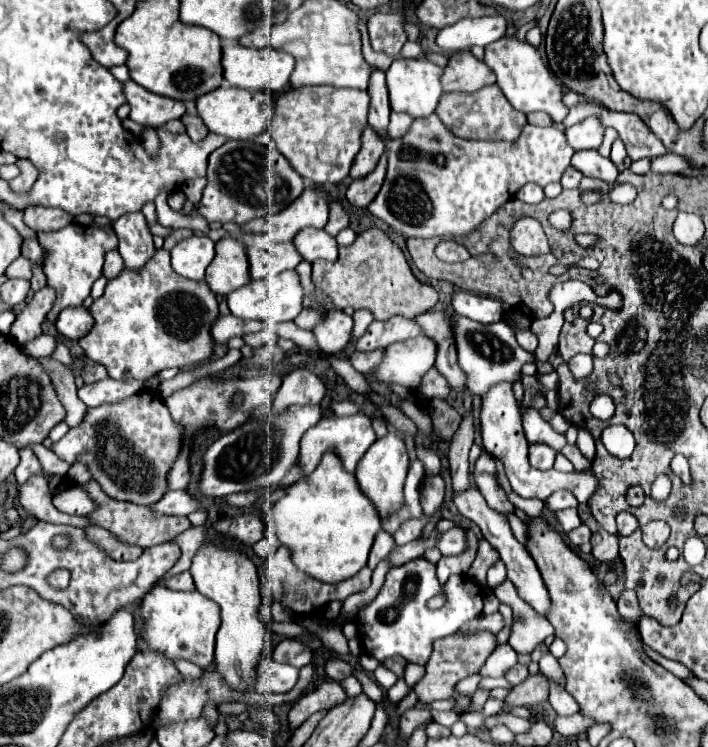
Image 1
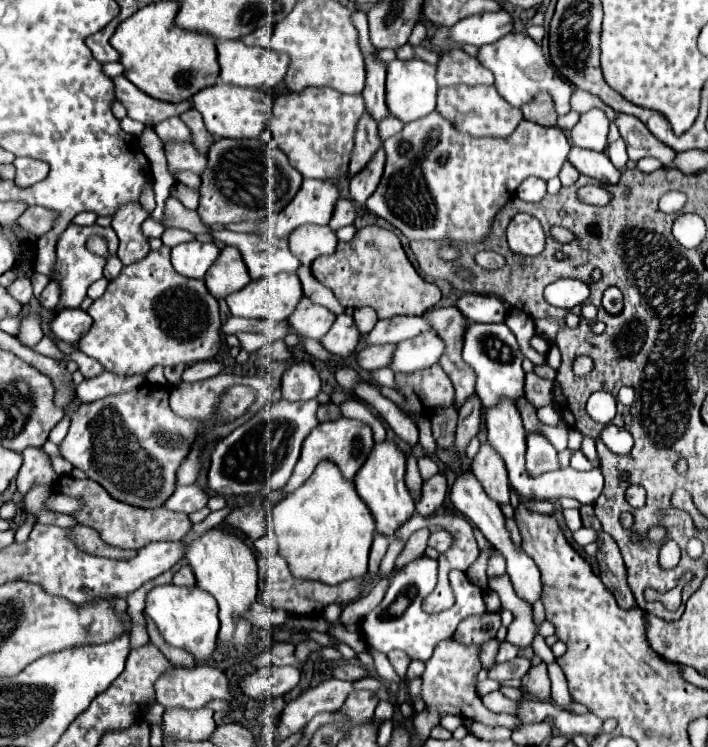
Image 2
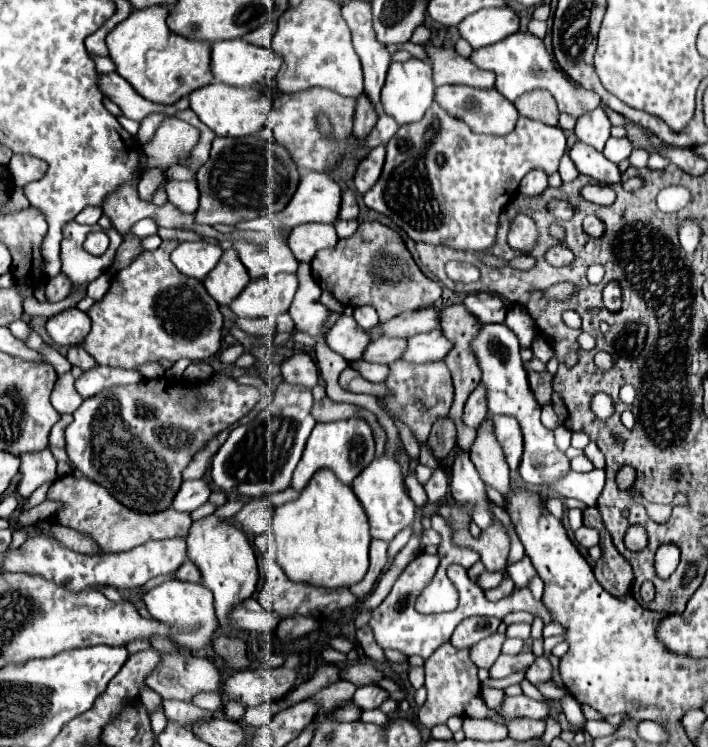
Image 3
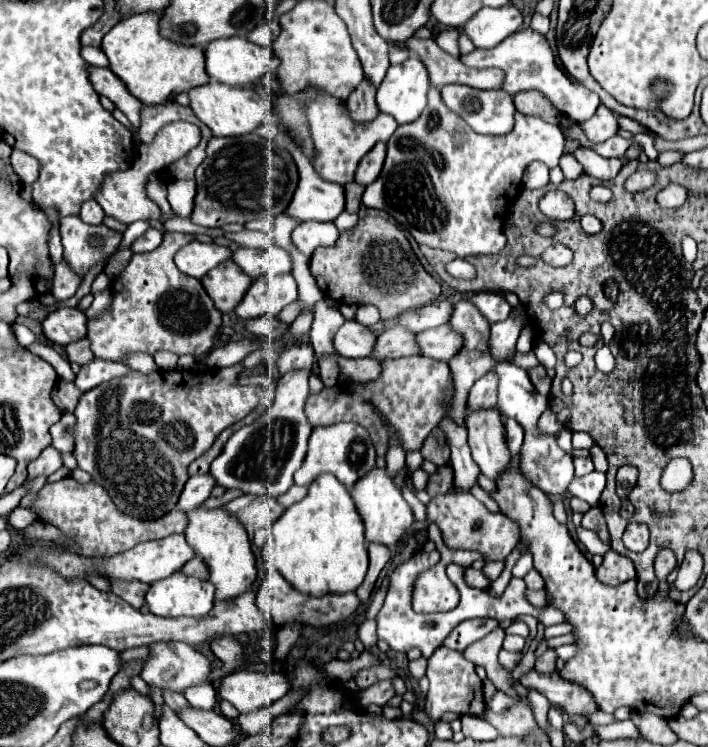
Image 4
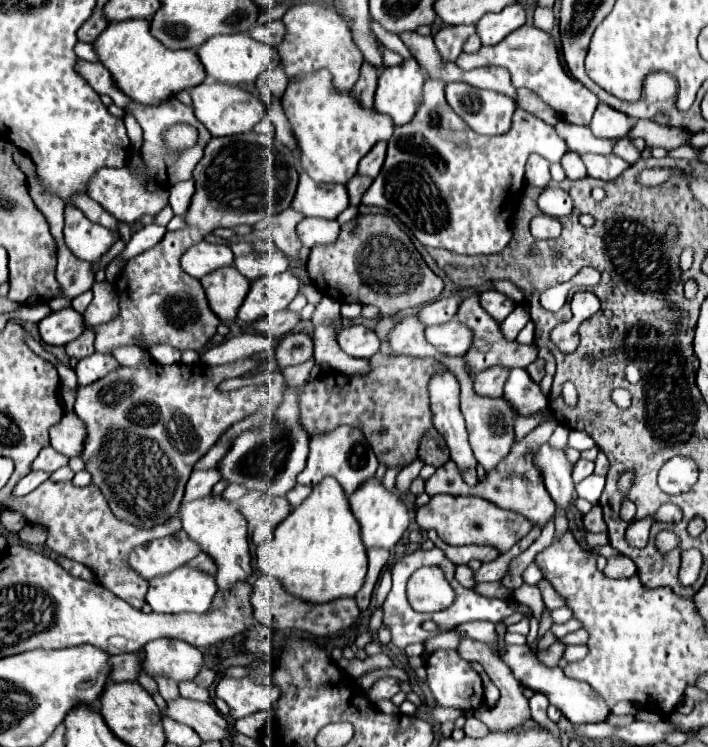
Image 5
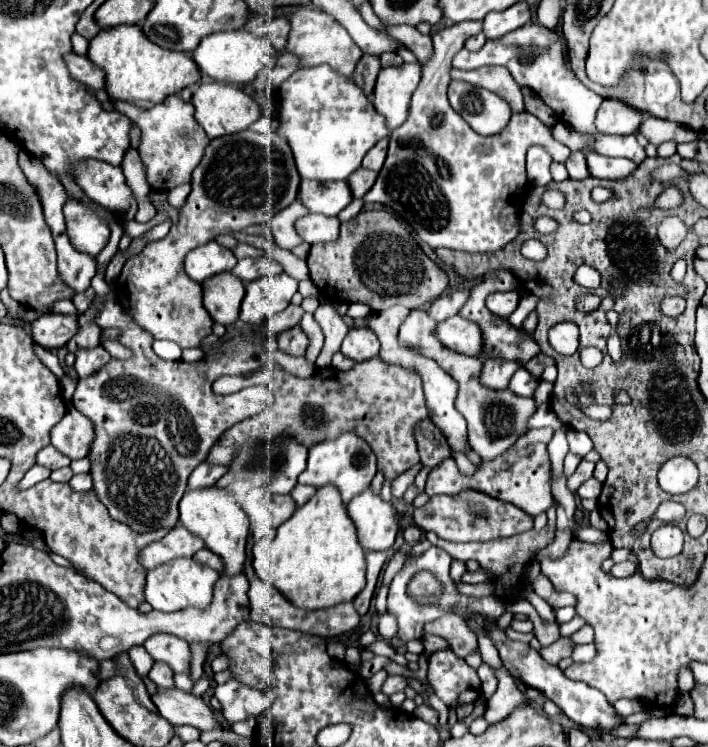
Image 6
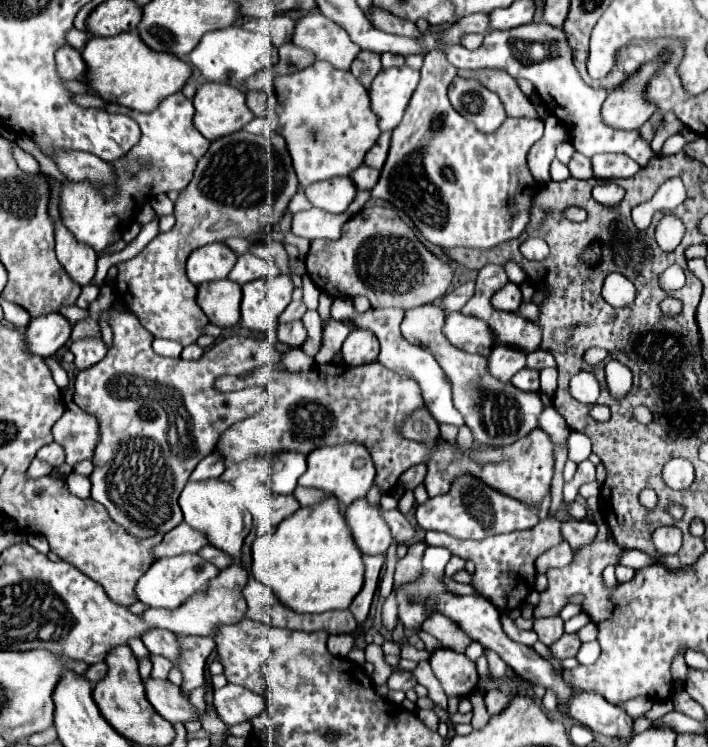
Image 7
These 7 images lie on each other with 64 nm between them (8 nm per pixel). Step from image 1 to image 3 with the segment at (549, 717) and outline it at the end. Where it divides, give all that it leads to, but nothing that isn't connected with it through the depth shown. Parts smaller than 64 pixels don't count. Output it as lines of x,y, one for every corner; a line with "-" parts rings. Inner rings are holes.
542,654
540,658
534,660
534,664
530,666
530,670
526,672
526,680
530,680
532,684
536,682
546,682
552,678
552,664
548,660
546,654

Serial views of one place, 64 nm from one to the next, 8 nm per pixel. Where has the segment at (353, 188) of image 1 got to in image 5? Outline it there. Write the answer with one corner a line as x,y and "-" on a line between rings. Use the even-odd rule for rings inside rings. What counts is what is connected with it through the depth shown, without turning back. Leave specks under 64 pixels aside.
380,142
372,148
372,152
368,152
364,156
364,160
360,160
360,166
358,166
358,172
360,174
366,174
370,178
378,176
382,164
384,164
384,158
386,158
386,142

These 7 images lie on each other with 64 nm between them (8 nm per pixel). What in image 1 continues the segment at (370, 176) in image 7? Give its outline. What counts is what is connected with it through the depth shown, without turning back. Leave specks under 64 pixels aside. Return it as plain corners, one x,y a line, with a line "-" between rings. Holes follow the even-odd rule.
332,202
332,204
330,204
330,220
328,220
328,224
326,224
324,230
326,230
330,236
336,236
342,228
348,226
348,222
350,222
348,210
346,210
340,202

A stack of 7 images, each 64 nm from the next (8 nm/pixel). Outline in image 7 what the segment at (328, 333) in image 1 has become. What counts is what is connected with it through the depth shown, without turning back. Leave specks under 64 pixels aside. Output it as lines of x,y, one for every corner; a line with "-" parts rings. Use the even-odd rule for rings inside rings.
352,330
346,342
342,344
342,358
350,366
370,364
378,360
378,340
370,330

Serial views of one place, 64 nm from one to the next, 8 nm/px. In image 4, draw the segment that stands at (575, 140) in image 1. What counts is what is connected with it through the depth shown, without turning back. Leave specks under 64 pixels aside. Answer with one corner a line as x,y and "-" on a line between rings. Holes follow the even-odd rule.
598,106
598,110
596,110
596,114
590,118
590,120
586,120
586,122
582,122
580,124
582,128
584,128
584,132
586,132
586,136
592,140
592,142
604,142
604,140
608,140
610,136
614,136
616,132
618,132
618,116
612,112
612,110
608,110
606,106

